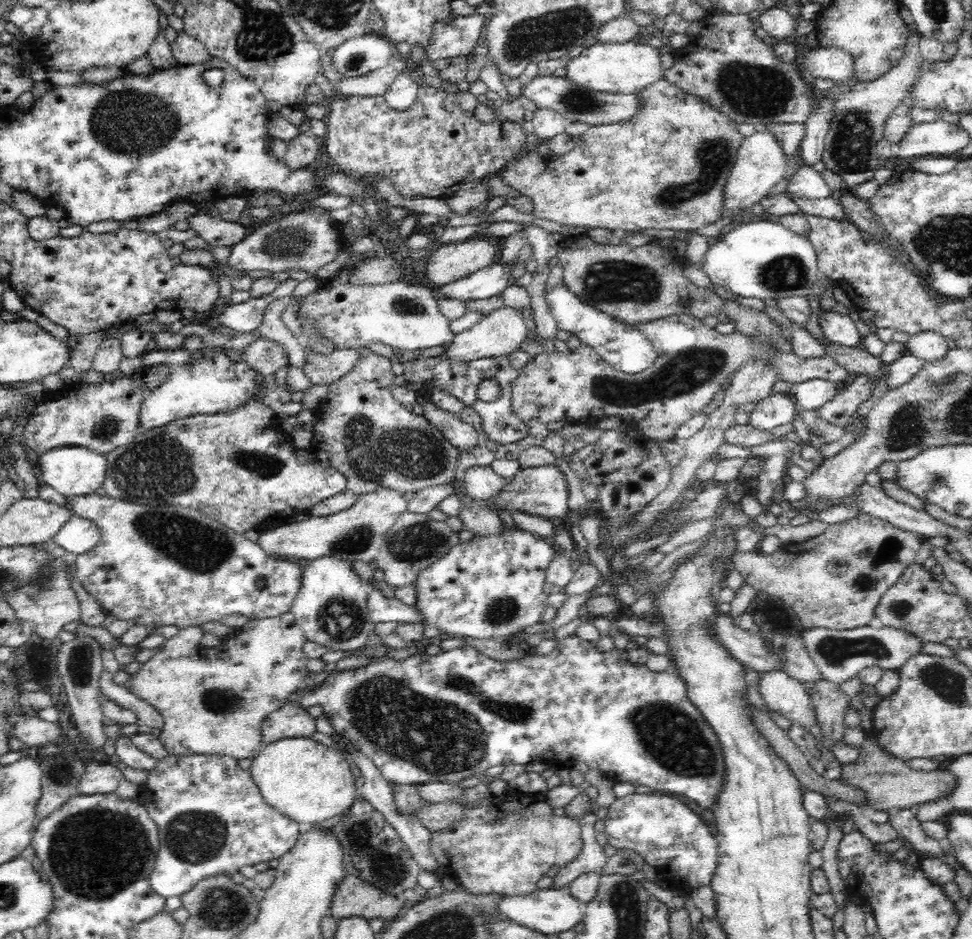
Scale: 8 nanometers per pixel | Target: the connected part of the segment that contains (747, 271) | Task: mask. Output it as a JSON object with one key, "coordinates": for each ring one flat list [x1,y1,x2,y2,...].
{"coordinates":[[764,216,759,221,735,224,704,256,702,270,714,282,744,298,806,297,820,278,817,253,809,237,792,233,777,219]]}

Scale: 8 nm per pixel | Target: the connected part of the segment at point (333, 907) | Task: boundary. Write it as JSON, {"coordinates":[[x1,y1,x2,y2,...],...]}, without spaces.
{"coordinates":[[346,875,337,883,329,910,337,919,360,916,366,920,382,918,385,922,399,915,407,902,388,894,356,876]]}

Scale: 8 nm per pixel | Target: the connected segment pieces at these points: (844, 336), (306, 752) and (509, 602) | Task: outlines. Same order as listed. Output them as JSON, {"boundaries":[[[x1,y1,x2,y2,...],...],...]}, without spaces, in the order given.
{"boundaries":[[[830,309,820,313,818,324,828,341,848,347,863,347,863,337,858,333,854,320,849,315]],[[310,737,286,738,263,747,252,759,249,771,266,804,300,826,308,827,348,812,360,797,349,764,331,744,324,746]],[[507,528,500,535,486,537,475,534,472,540,460,542,442,559,420,572,416,580,414,591,418,598,414,607,424,619,423,626,436,627,450,638,502,640,505,636,520,633,539,623,549,607,548,595,543,592,545,569,558,550,551,539,528,531]]]}

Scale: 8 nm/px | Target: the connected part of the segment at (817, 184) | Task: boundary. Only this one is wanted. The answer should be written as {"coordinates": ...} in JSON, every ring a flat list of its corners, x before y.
{"coordinates":[[803,164,790,178,787,190,799,198,808,198,809,200,818,200,832,196,821,174,816,172,812,167]]}

